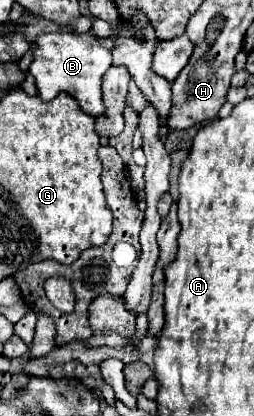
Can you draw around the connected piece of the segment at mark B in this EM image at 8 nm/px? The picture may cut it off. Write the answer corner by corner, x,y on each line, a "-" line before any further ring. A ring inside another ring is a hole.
53,32
35,38
35,52
29,72
35,76
37,92
47,102
53,100
59,92
71,94
81,110
93,118
105,114
105,102
101,94
101,76
111,66
111,52
95,42
91,34
69,34
69,32

